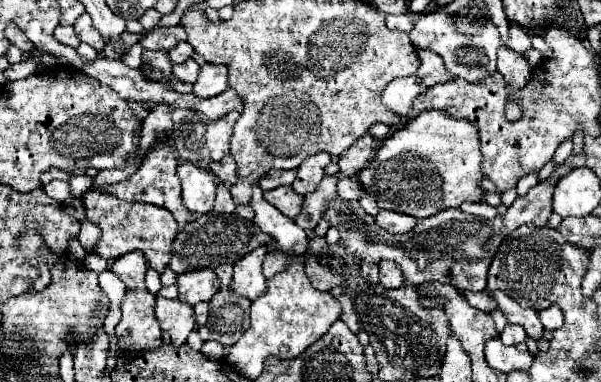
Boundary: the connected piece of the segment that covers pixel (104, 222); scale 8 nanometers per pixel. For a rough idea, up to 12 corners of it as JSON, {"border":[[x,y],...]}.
{"border":[[85,192],[87,218],[103,230],[95,254],[141,250],[159,274],[171,260],[171,212]]}

